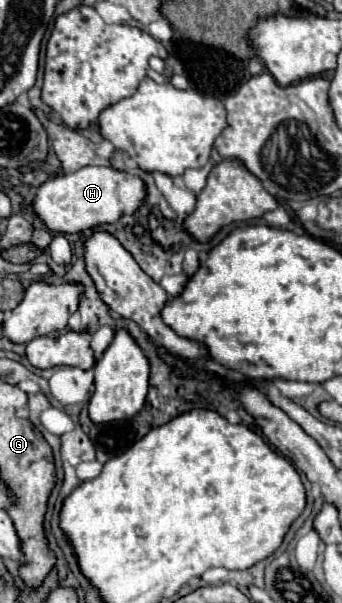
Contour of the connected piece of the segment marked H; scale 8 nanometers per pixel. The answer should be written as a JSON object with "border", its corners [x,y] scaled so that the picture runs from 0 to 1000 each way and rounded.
{"border":[[[240,277],[222,287],[140,297],[111,310],[99,353],[129,373],[170,386],[240,386],[269,376],[339,370],[357,357],[386,357],[427,337],[427,303],[368,284],[333,277]]]}

